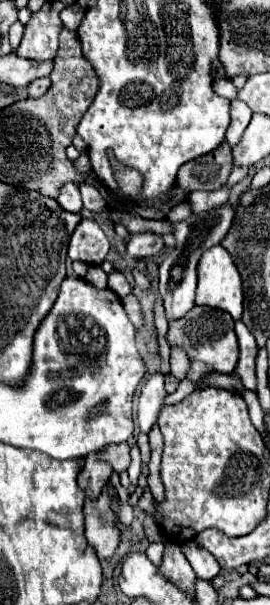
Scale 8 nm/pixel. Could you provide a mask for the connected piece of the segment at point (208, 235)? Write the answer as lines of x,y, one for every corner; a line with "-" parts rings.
223,203
221,207
215,207
211,211
193,213
189,219
183,219
183,221
165,219
165,223
173,227
173,235
175,235
175,247
163,257
163,263
159,267
159,293
165,303
167,319
183,317
189,309
195,307
199,259
207,249
223,241
223,237
229,233
233,225
233,219
235,219
235,207
229,203

